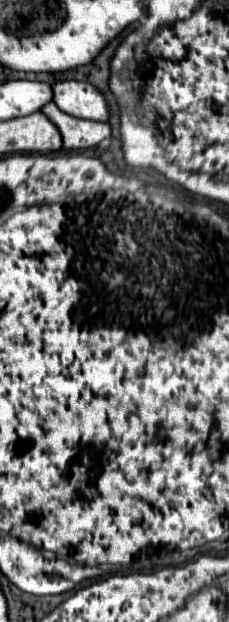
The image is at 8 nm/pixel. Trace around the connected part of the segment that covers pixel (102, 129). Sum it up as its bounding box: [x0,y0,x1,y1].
[41,102,111,150]

